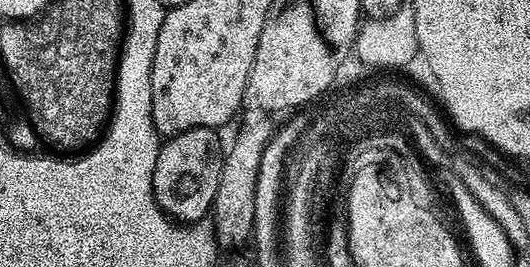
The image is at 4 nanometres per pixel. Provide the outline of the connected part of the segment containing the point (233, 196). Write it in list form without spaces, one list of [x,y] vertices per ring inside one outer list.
[[[252,120],[227,145],[222,174],[218,174],[218,194],[214,194],[210,223],[216,231],[216,243],[221,249],[236,248],[249,243],[254,222],[255,190],[258,170],[262,166],[262,154],[272,140],[273,126],[264,120]]]

